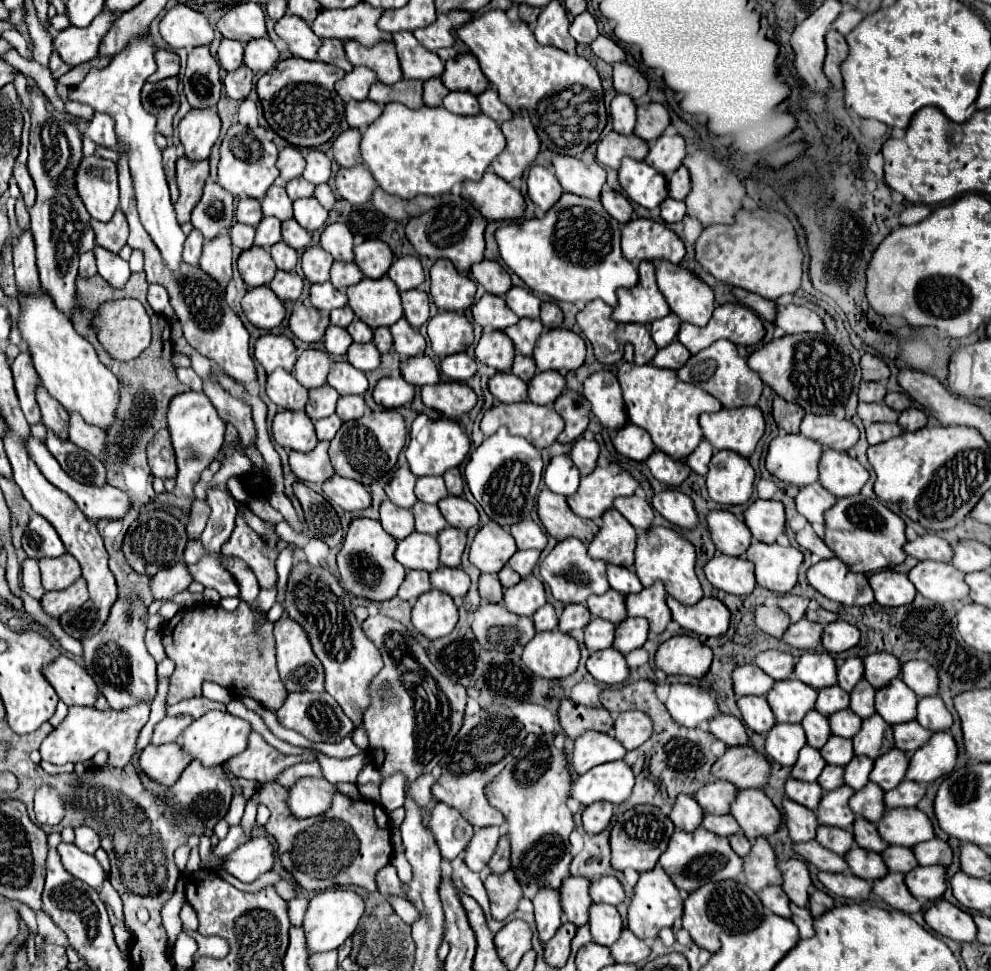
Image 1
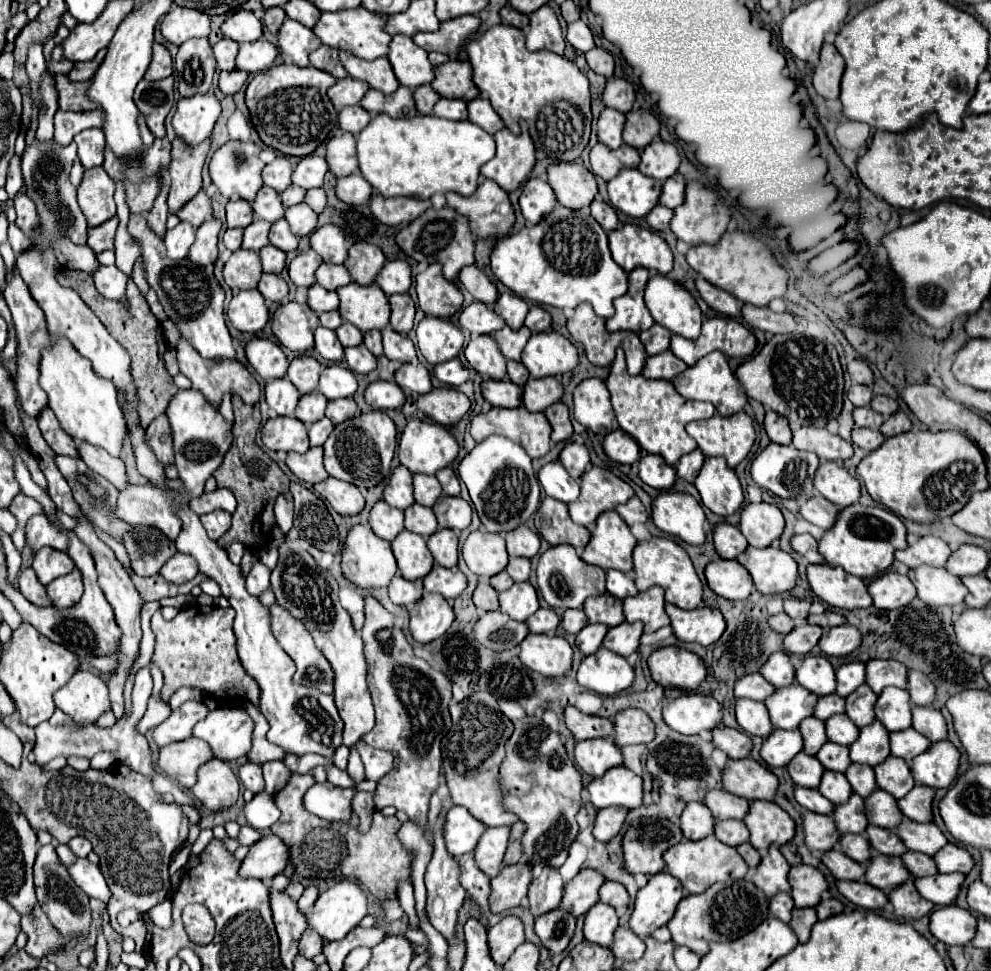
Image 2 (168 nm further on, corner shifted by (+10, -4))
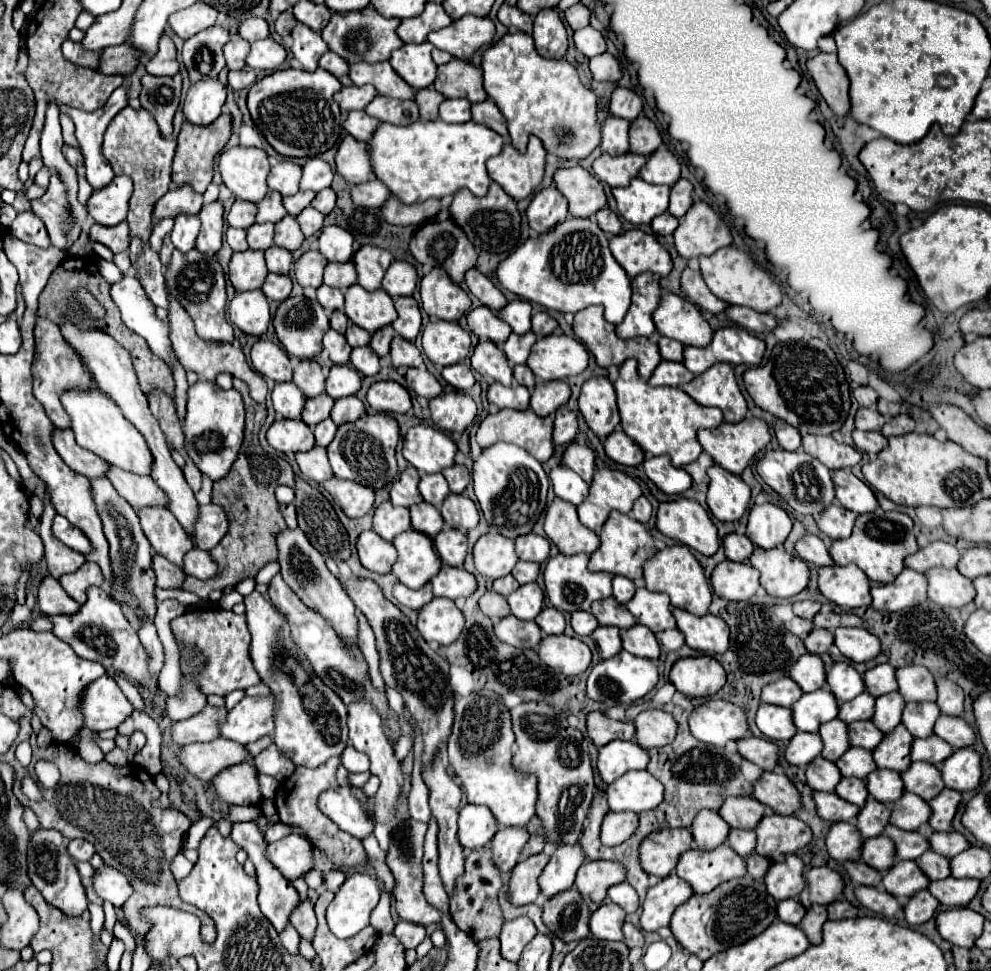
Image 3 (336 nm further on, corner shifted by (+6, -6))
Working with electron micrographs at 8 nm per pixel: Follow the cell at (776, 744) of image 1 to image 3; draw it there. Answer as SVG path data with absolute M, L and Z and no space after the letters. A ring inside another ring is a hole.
M796 732L784 752L786 760L794 766L808 766L822 752L822 740L818 734Z

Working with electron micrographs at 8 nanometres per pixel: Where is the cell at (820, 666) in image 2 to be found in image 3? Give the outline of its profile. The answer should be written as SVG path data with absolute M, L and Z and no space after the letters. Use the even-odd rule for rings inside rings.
M836 662L826 670L826 682L832 694L838 698L838 704L848 702L866 690L862 674L848 662Z

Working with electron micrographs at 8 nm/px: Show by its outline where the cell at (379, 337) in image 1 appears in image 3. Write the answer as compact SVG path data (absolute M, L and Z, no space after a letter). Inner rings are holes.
M384 326L378 332L372 334L372 342L370 348L378 354L378 356L386 356L390 352L390 342L394 338L394 328L392 326Z

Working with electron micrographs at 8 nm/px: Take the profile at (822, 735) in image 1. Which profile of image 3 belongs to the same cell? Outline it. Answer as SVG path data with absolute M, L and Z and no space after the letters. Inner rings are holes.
M838 718L822 724L818 734L822 736L822 742L824 742L822 756L826 760L830 760L830 762L836 762L850 748L850 742L848 742L848 724L842 722L842 720L838 720Z

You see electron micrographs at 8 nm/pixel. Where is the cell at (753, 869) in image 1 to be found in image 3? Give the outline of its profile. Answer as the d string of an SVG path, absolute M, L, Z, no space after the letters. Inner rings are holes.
M786 856L784 862L774 862L764 878L768 892L776 900L796 898L800 890L806 886L804 878L804 862L798 856Z

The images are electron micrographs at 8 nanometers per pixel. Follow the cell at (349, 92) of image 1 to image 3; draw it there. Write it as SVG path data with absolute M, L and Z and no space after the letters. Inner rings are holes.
M366 84L366 86L350 86L350 88L342 88L338 94L334 94L334 100L338 102L338 106L346 112L352 110L364 110L366 104L372 102L372 98L376 96L376 88Z

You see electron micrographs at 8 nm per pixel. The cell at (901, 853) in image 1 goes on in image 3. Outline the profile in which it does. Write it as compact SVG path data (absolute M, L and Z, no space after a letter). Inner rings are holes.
M934 850L924 852L916 862L930 880L942 880L942 878L950 876L950 860Z

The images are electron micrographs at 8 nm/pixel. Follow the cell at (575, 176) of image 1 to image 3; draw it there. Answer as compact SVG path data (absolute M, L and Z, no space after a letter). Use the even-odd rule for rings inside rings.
M582 166L560 168L554 174L554 182L556 188L566 196L568 212L574 218L592 216L606 206L606 194L602 184Z

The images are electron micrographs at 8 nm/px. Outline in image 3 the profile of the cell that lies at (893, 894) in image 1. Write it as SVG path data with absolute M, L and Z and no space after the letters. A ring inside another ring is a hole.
M920 890L918 894L914 894L914 898L910 898L910 902L904 906L904 914L906 914L906 922L910 926L918 926L928 922L936 908L940 906L940 902L928 892L928 890Z

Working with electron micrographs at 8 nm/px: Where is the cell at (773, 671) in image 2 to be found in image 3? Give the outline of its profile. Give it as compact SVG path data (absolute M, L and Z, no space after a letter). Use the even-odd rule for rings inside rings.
M804 654L792 668L790 678L800 684L804 692L814 692L826 686L826 668L820 656Z

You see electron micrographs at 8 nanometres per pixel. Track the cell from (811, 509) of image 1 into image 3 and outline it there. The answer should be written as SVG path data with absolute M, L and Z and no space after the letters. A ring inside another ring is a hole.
M838 502L834 506L828 506L818 520L818 528L830 536L832 540L840 540L840 538L848 538L852 534L854 528L854 520L856 514L846 510L844 506L840 506Z

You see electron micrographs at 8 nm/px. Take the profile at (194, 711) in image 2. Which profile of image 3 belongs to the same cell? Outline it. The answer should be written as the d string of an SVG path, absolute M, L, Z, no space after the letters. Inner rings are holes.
M206 706L200 714L180 720L172 726L172 738L178 746L186 746L192 742L210 742L218 738L218 726L226 720L228 710Z

